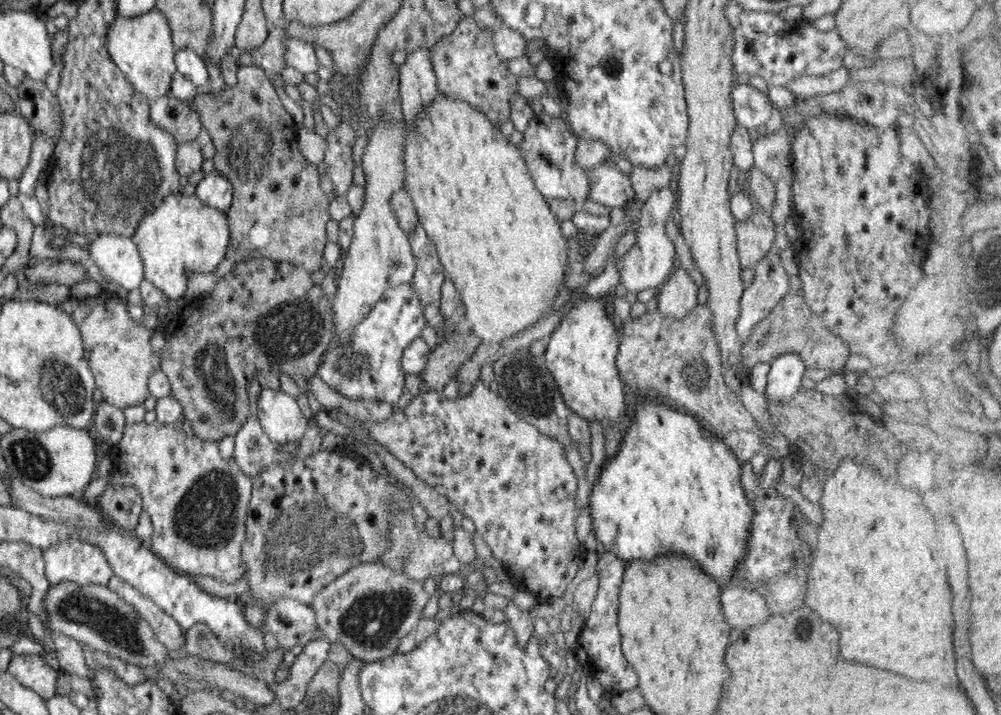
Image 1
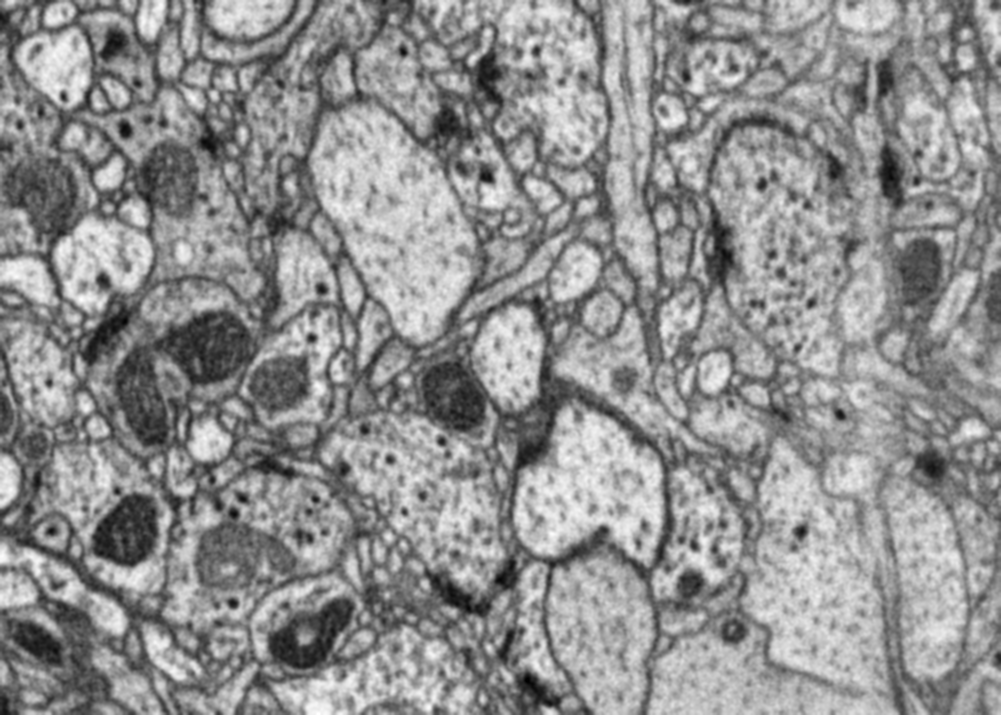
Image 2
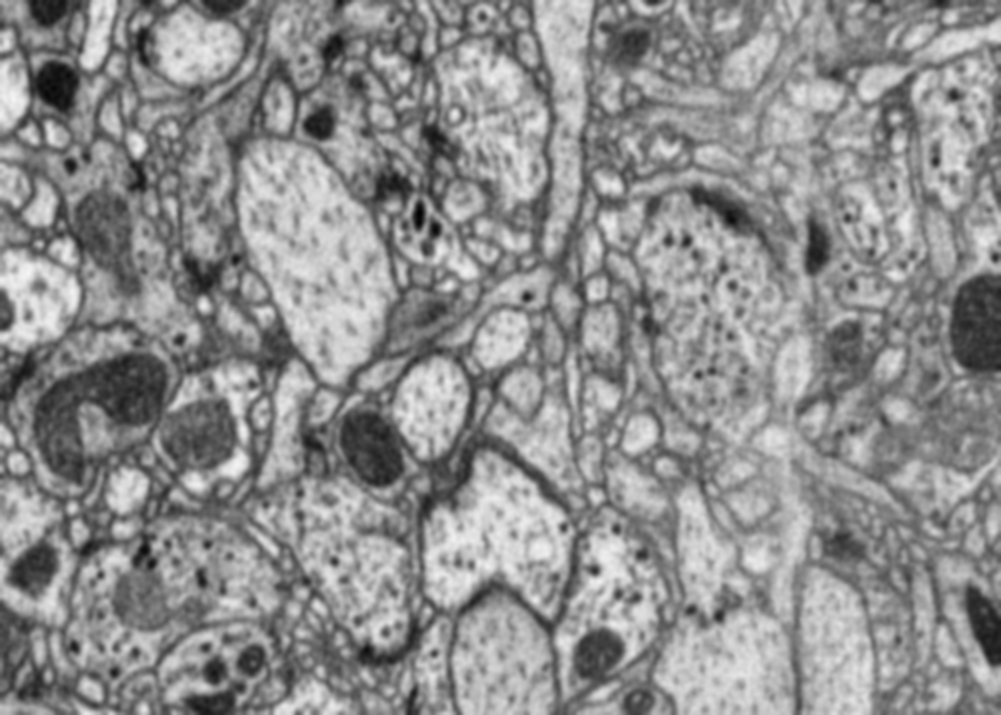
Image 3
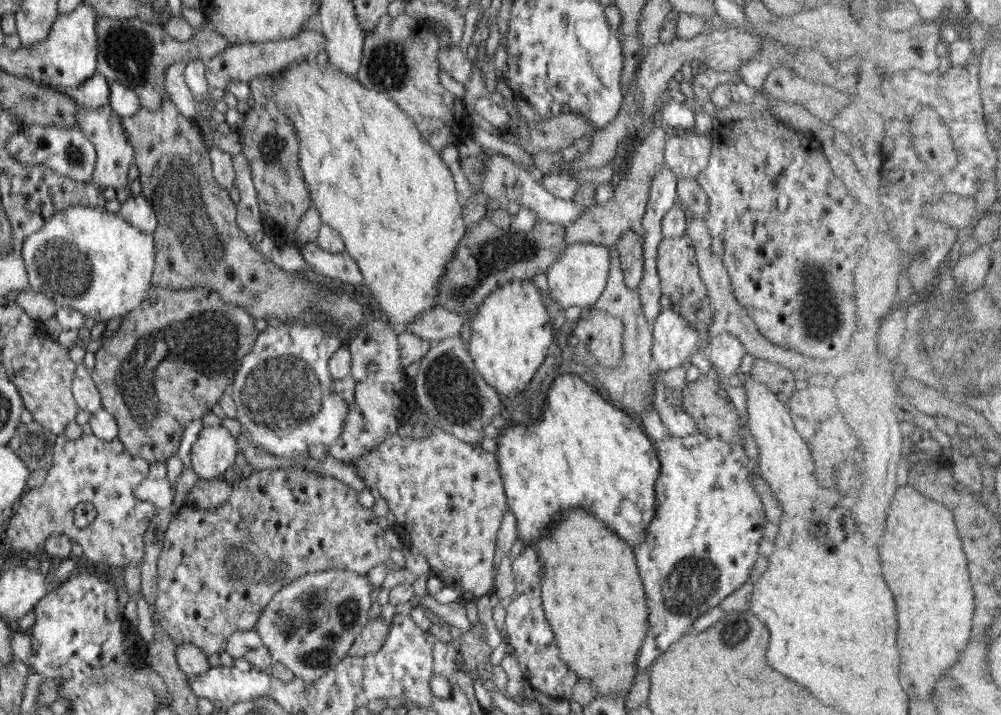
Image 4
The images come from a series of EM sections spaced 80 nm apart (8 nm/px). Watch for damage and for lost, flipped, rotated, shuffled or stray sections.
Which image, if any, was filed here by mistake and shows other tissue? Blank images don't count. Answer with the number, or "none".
none

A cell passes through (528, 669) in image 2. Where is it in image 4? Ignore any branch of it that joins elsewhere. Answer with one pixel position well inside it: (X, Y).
(529, 633)

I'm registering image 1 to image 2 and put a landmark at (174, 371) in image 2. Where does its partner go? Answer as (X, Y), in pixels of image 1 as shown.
(250, 353)

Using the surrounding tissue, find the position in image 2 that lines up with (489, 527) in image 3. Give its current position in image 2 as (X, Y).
(575, 465)

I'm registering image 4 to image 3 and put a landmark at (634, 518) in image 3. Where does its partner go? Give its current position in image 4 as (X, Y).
(719, 448)

